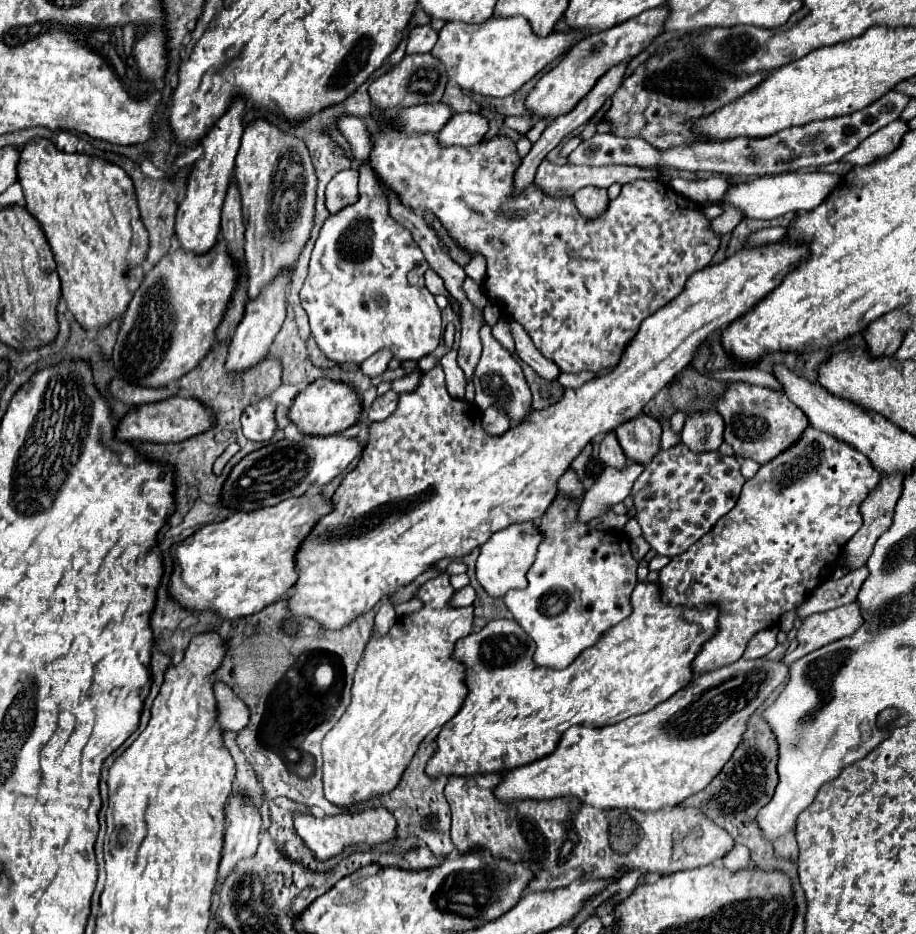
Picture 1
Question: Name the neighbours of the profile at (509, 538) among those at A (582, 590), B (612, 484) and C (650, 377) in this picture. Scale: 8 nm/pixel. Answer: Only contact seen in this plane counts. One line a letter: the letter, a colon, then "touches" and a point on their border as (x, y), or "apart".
A: touches (531, 563)
B: apart
C: touches (505, 528)

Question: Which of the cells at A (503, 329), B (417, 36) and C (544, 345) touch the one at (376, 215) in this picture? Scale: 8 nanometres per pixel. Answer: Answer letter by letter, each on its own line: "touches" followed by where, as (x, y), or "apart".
A: apart
B: apart
C: touches (373, 171)

